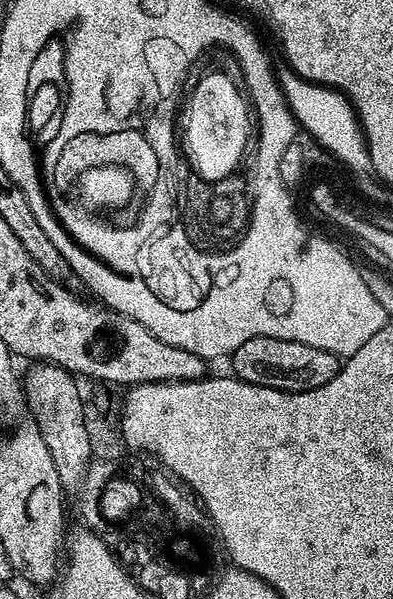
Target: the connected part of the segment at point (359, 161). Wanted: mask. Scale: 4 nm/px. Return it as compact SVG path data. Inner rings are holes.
M280 62L280 65L277 63L274 70L278 85L286 96L286 102L289 104L294 119L301 126L301 129L315 137L320 145L326 144L332 150L336 150L338 154L342 154L344 160L354 166L356 173L365 178L369 176L372 173L372 168L370 168L366 152L362 150L360 136L356 134L352 114L346 106L348 98L330 87L321 86L318 83L309 82L305 78L300 78L287 63Z

